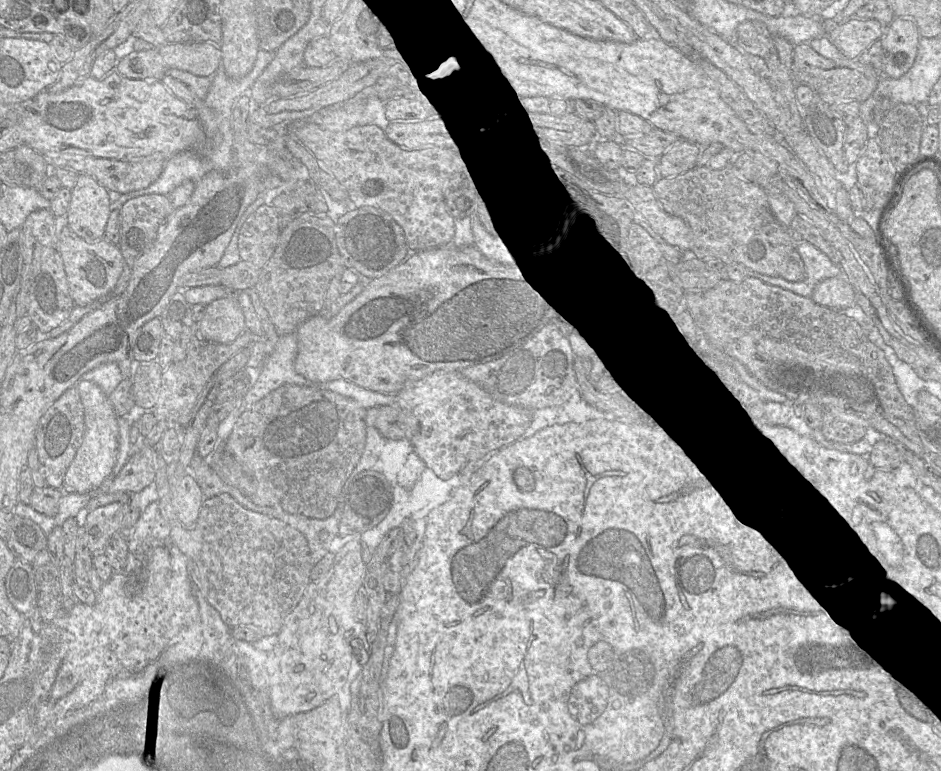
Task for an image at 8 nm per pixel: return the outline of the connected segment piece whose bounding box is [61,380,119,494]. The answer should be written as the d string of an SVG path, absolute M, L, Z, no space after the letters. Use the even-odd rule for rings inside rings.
M79 380L74 386L84 407L85 430L82 444L64 477L61 489L65 494L86 493L100 486L111 474L118 453L118 416L108 396L92 381Z

